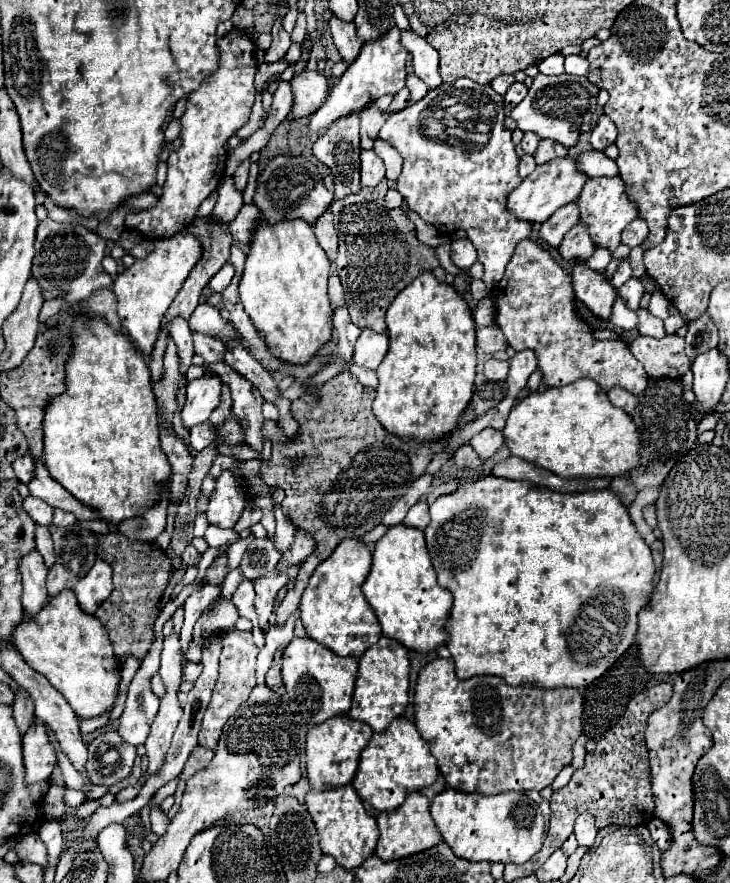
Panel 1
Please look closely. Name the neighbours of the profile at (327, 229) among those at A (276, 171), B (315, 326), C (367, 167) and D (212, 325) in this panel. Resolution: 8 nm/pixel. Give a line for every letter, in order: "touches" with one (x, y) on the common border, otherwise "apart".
A: touches (320, 217)
B: touches (317, 240)
C: apart
D: apart

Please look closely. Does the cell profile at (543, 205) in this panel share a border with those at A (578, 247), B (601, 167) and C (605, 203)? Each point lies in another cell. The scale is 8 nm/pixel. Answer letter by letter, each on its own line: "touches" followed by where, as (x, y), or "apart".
A: apart
B: touches (580, 169)
C: touches (581, 189)

